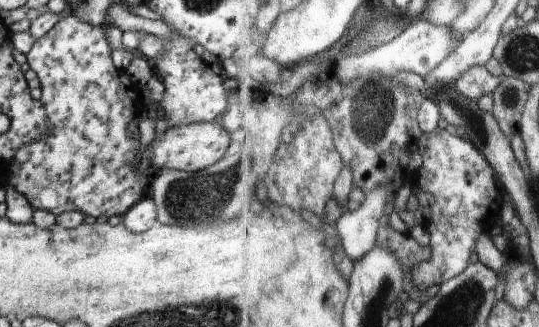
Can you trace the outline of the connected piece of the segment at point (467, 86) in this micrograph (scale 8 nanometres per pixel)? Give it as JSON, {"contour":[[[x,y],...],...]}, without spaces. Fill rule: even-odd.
{"contour":[[[478,65],[460,79],[457,88],[462,91],[462,95],[479,101],[484,95],[496,93],[504,80],[504,76],[496,77],[488,67]]]}

